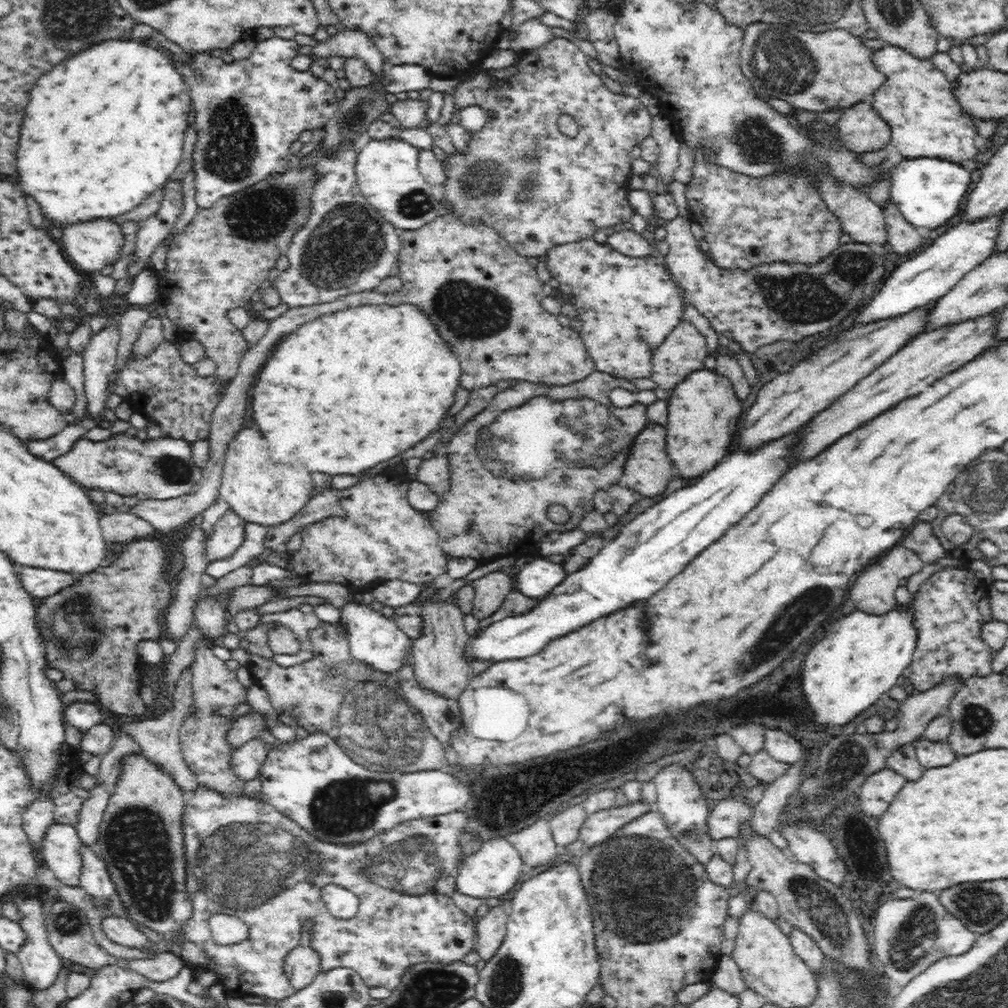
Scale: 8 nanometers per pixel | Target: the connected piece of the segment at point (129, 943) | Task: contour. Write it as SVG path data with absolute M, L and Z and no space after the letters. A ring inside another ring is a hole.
M106 917L102 921L102 932L122 946L138 948L140 950L153 950L154 943L140 931L130 919L122 917Z

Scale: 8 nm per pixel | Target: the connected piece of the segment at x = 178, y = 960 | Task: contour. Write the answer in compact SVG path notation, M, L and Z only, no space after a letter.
M156 952L154 958L130 960L128 966L146 980L162 983L178 976L185 967L185 960L171 952Z

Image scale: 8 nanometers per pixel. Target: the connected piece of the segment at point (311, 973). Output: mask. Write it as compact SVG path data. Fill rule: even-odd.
M308 944L298 946L286 956L284 970L291 991L300 992L318 976L319 956Z

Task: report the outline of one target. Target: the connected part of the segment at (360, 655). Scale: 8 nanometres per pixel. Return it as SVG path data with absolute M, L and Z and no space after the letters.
M357 600L346 602L340 610L340 621L347 632L349 649L354 658L364 661L385 673L395 675L397 668L406 661L410 661L412 639L408 638L390 618L378 613L374 605L359 603Z

